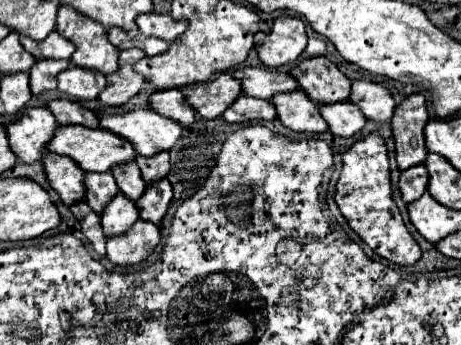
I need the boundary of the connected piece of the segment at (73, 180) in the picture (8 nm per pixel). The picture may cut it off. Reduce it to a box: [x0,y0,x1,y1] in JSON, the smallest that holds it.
[42,152,84,206]

